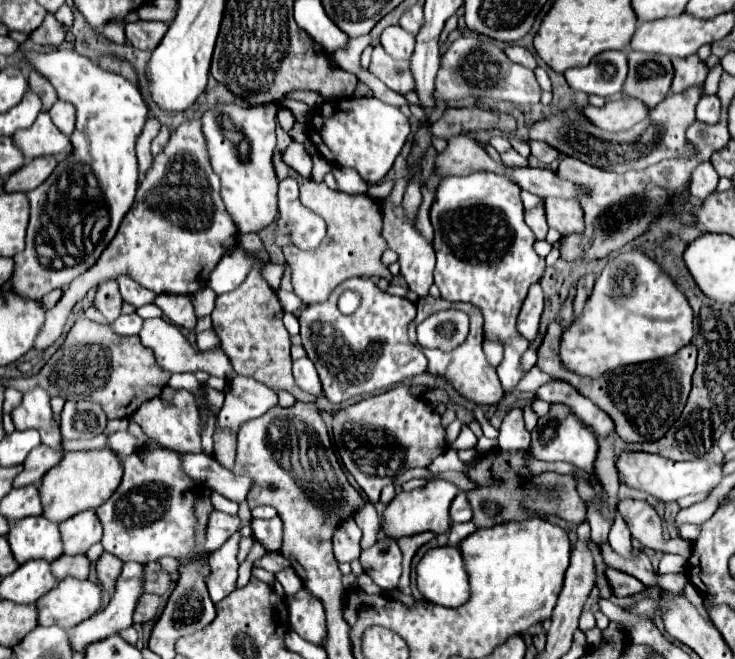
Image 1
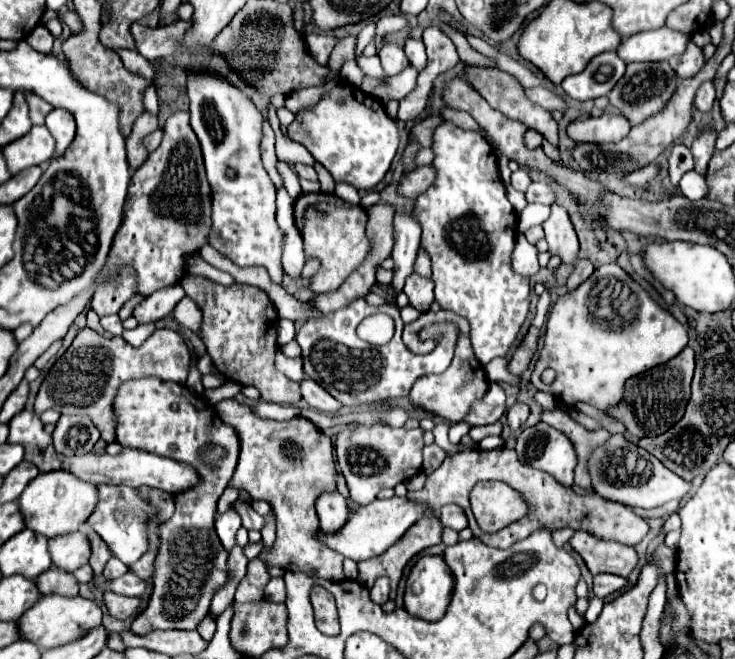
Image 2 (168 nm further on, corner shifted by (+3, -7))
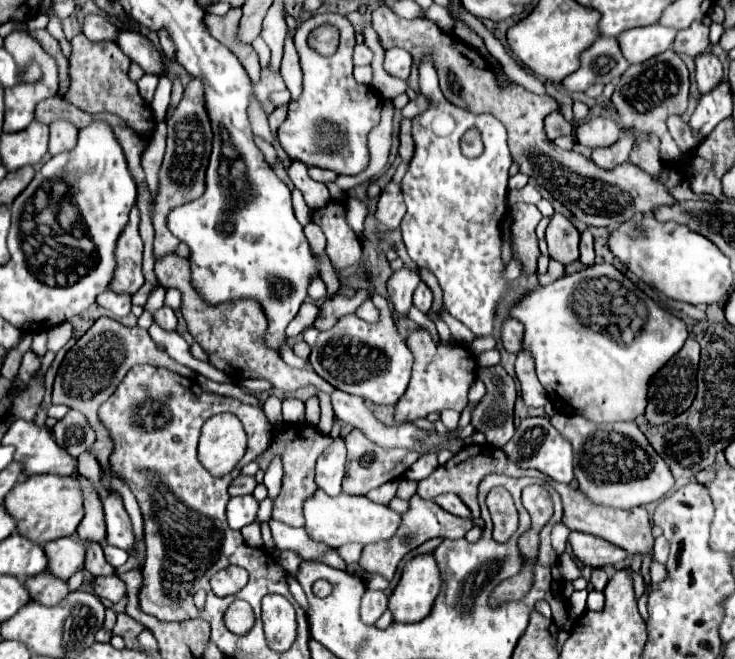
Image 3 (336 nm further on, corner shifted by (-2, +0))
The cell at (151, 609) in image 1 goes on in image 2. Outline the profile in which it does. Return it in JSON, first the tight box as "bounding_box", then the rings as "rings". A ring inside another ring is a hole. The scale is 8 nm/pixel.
{"bounding_box":[104,593,140,619],"rings":[[[104,593],[104,603],[108,613],[116,619],[130,619],[140,613],[140,599],[138,597],[124,597],[116,593]]]}

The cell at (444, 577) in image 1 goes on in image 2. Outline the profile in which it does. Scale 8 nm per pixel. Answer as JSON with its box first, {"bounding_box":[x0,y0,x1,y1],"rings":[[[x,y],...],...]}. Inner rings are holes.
{"bounding_box":[404,557,452,621],"rings":[[[420,557],[406,581],[404,609],[412,617],[438,621],[450,603],[452,585],[450,569],[442,557]]]}

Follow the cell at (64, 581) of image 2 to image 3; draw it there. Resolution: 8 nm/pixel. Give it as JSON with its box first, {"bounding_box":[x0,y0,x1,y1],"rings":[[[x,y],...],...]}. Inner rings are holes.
{"bounding_box":[25,570,69,606],"rings":[[[47,570],[37,574],[37,576],[25,578],[25,584],[27,584],[29,594],[33,596],[33,600],[39,600],[41,604],[47,604],[47,606],[53,606],[53,604],[61,602],[69,594],[67,582],[53,576]]]}

